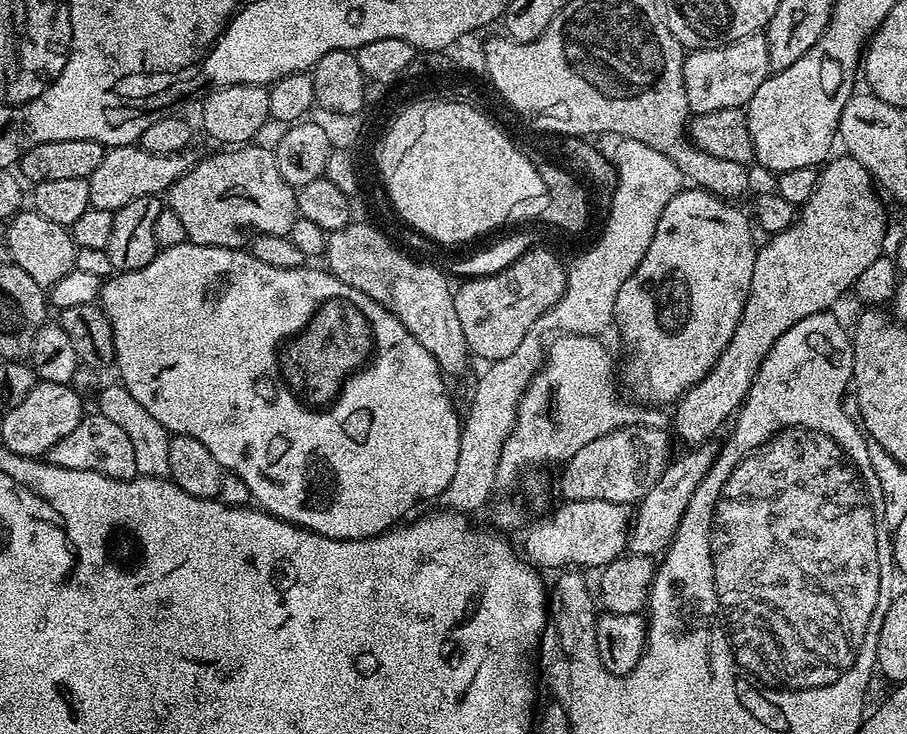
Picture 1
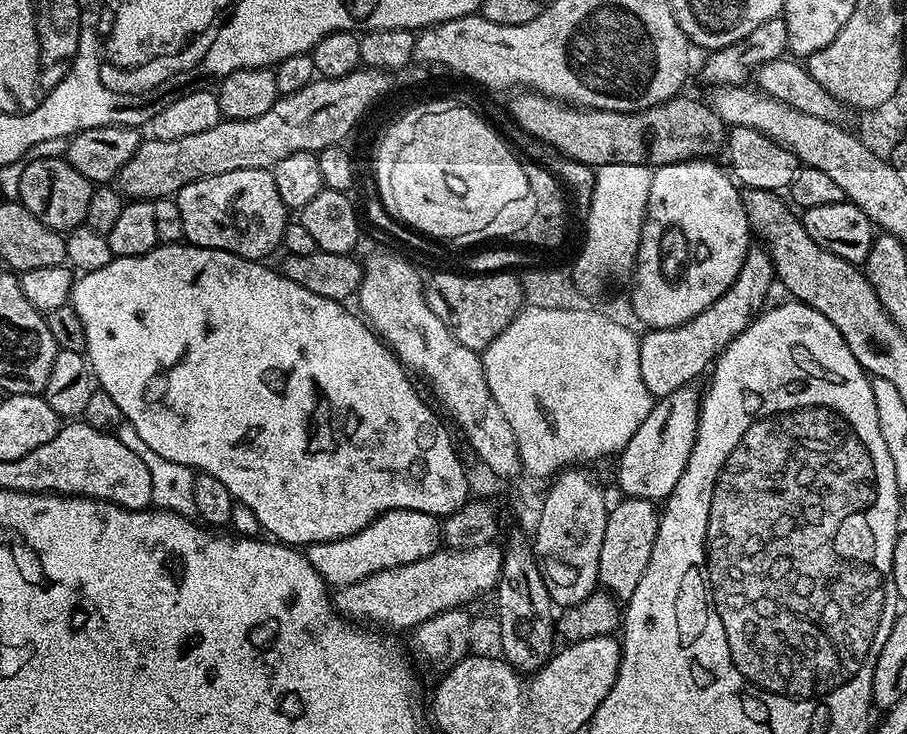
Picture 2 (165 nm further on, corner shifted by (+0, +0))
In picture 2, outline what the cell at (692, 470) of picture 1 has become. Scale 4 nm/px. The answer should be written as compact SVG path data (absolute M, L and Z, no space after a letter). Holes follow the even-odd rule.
M629 496L611 509L606 522L606 534L602 534L602 554L598 562L598 580L617 601L627 602L634 594L642 574L646 574L646 562L650 562L650 550L654 550L654 538L658 538L660 512L651 500Z

